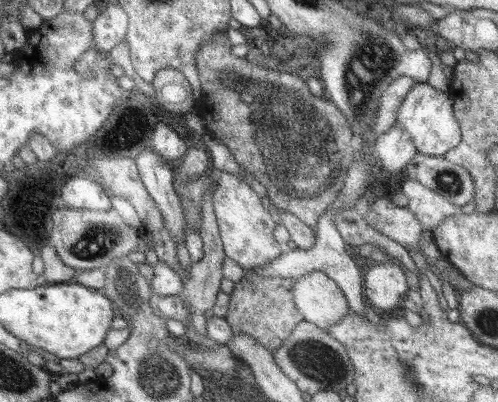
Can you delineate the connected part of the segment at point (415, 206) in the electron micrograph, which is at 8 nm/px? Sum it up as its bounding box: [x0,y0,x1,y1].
[402,181,457,232]

